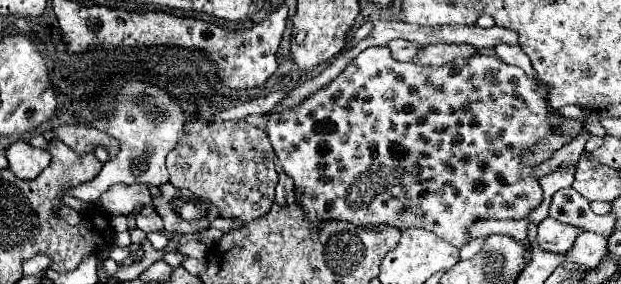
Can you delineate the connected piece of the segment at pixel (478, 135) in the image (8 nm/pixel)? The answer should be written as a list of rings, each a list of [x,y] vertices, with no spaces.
[[[384,45],[384,47],[364,49],[356,59],[350,61],[350,65],[334,81],[330,81],[322,89],[318,89],[316,93],[306,97],[296,107],[290,107],[286,111],[270,115],[268,123],[266,123],[266,133],[268,133],[268,139],[276,151],[276,157],[284,169],[284,173],[294,181],[298,205],[302,207],[304,217],[310,223],[312,241],[316,241],[318,233],[320,233],[320,227],[316,227],[316,225],[324,225],[328,221],[348,221],[356,227],[360,227],[360,225],[370,225],[370,227],[392,225],[400,231],[406,231],[410,227],[422,227],[460,249],[462,245],[466,245],[470,241],[468,227],[472,223],[476,223],[478,219],[524,219],[542,203],[544,193],[540,187],[540,179],[534,175],[536,167],[524,165],[524,157],[530,155],[532,153],[530,149],[534,145],[538,145],[548,135],[564,135],[564,137],[574,139],[574,137],[578,137],[578,133],[582,129],[582,121],[578,121],[578,119],[570,121],[568,117],[564,117],[560,121],[558,129],[550,125],[550,119],[552,119],[552,115],[546,107],[546,97],[540,93],[538,83],[534,79],[530,79],[522,69],[500,61],[496,55],[474,55],[468,59],[450,61],[440,67],[426,67],[426,65],[418,65],[414,61],[396,61],[392,57],[390,47]]]

